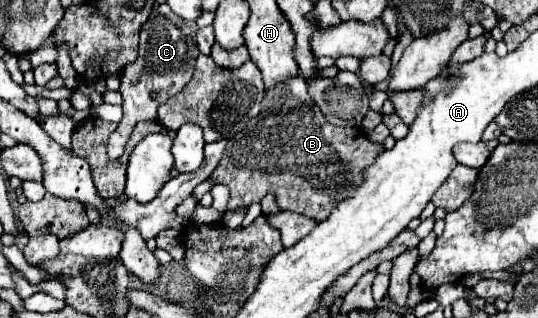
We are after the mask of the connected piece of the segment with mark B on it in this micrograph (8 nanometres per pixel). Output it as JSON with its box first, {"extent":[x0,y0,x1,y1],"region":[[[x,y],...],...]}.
{"extent":[214,76,384,222],"region":[[[292,76],[286,84],[278,84],[278,88],[268,88],[262,100],[262,112],[246,124],[238,136],[230,138],[226,144],[226,152],[214,170],[214,184],[226,184],[230,188],[228,212],[236,212],[240,208],[248,208],[254,202],[260,202],[266,194],[276,198],[280,210],[290,210],[304,214],[316,222],[322,222],[330,216],[332,208],[348,198],[356,186],[362,184],[362,172],[374,164],[376,156],[384,152],[382,144],[372,144],[360,128],[340,128],[332,126],[320,112],[320,108],[312,102],[306,80],[302,76]]]}

